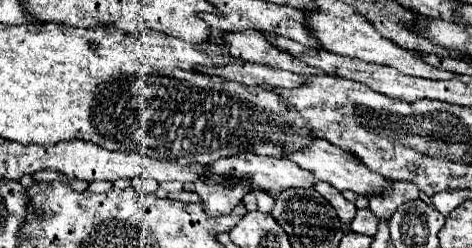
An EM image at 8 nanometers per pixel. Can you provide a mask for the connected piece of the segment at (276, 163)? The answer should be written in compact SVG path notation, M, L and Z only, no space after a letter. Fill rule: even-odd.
M236 154L236 156L228 156L228 158L220 158L212 164L206 166L206 170L214 176L220 176L220 182L210 182L208 178L198 178L196 184L196 192L204 204L206 214L210 216L218 216L218 214L230 214L230 210L236 206L238 200L244 198L244 194L260 188L260 190L268 190L268 192L280 192L286 188L310 188L316 178L306 172L304 168L300 168L296 162L288 160L288 158L274 158L274 156L260 156L260 154Z

